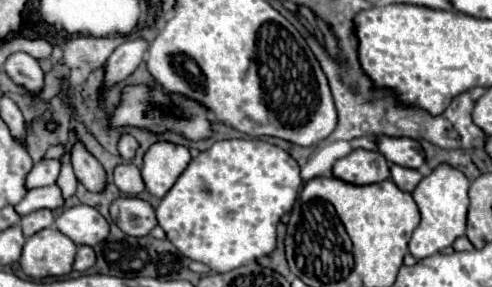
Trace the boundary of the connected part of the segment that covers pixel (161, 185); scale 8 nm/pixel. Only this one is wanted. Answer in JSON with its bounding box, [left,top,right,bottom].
[142,143,190,197]

